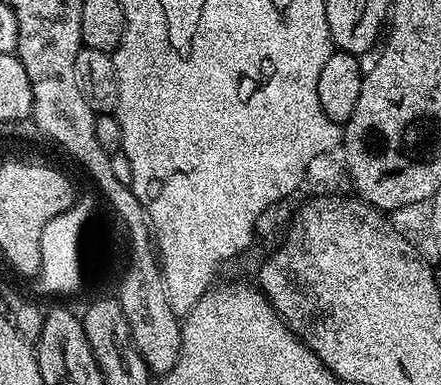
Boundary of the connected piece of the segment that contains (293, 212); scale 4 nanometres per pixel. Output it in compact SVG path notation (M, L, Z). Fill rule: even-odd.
M341 144L335 149L340 156L340 164L342 166L342 174L340 181L334 186L334 190L297 190L286 194L285 197L268 205L268 208L259 215L259 222L256 224L256 235L254 237L256 245L241 253L240 263L242 262L242 270L246 274L253 274L252 285L257 291L257 295L264 300L272 312L276 316L276 320L280 321L283 328L300 347L306 350L312 350L310 337L304 336L304 332L300 332L300 328L292 328L292 320L286 319L284 312L278 310L276 300L272 300L272 294L269 288L264 288L264 268L268 268L268 264L272 264L272 260L276 260L276 256L280 256L280 252L284 252L284 247L288 247L288 239L292 240L292 232L296 232L296 220L300 220L300 211L308 208L308 204L316 204L316 200L335 200L337 197L342 202L355 202L356 204L364 204L364 208L376 208L372 199L368 199L362 191L359 184L356 184L356 178L352 175L352 165L345 161L345 148Z

